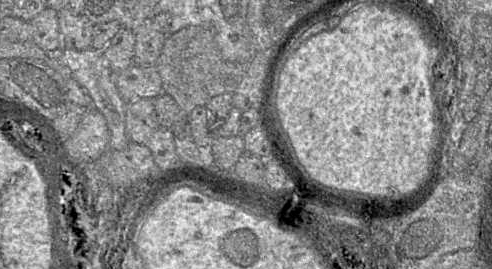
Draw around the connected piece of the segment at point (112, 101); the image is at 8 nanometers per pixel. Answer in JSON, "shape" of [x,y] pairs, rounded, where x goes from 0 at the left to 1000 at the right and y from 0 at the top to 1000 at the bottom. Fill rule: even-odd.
{"shape":[[[124,178],[116,204],[126,234],[140,253],[144,283],[177,338],[189,375],[189,398],[213,435],[224,498],[220,558],[252,554],[262,532],[256,502],[258,379],[234,312],[234,271],[217,242],[207,201],[187,178],[173,186]]]}

